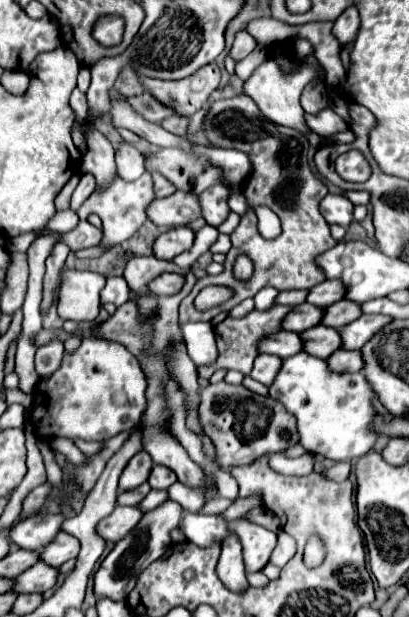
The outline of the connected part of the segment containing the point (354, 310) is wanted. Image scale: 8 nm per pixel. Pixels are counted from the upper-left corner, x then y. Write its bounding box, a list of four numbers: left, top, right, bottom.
[321,300,361,330]

